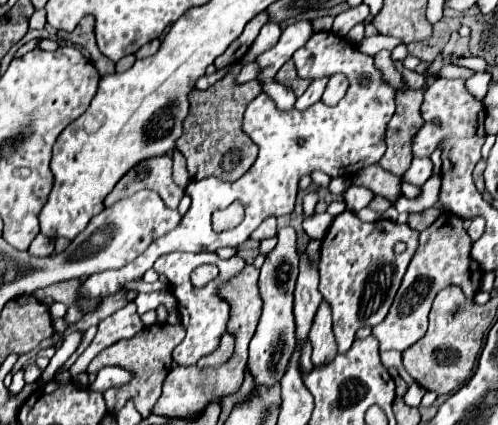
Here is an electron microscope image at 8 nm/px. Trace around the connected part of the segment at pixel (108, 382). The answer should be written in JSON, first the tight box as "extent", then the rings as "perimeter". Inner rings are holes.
{"extent":[90,367,130,391],"perimeter":[[[102,367],[98,371],[96,381],[92,383],[90,389],[96,389],[96,391],[106,391],[108,387],[114,387],[114,385],[124,385],[130,381],[130,373],[128,371],[122,371],[120,367]]]}

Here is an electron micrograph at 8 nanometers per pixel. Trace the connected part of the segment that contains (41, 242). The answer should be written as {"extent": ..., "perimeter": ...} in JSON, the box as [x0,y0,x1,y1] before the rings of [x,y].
{"extent":[30,235,54,257],"perimeter":[[[38,235],[32,245],[30,245],[30,253],[36,255],[36,257],[46,257],[46,255],[52,255],[54,253],[54,241],[46,235]]]}

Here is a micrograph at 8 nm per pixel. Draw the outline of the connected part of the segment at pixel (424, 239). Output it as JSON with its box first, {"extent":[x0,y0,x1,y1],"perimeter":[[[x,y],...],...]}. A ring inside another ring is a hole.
{"extent":[372,215,482,351],"perimeter":[[[440,215],[428,229],[420,231],[416,253],[412,255],[408,271],[398,289],[398,295],[392,303],[392,309],[386,321],[382,321],[378,327],[372,329],[372,335],[380,341],[380,351],[388,349],[406,351],[410,345],[414,345],[418,339],[424,337],[428,327],[430,305],[440,289],[458,285],[468,299],[472,299],[478,293],[482,271],[478,263],[474,263],[474,259],[470,257],[470,245],[472,239],[464,231],[462,219],[456,215]]]}

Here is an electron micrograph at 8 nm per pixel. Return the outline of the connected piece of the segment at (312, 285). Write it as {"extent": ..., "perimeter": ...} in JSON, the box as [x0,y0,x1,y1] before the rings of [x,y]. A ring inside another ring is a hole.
{"extent":[294,265,322,341],"perimeter":[[[300,265],[298,285],[294,291],[294,317],[296,317],[296,335],[298,341],[308,337],[310,323],[316,315],[316,309],[322,301],[318,291],[318,269],[314,265]]]}

